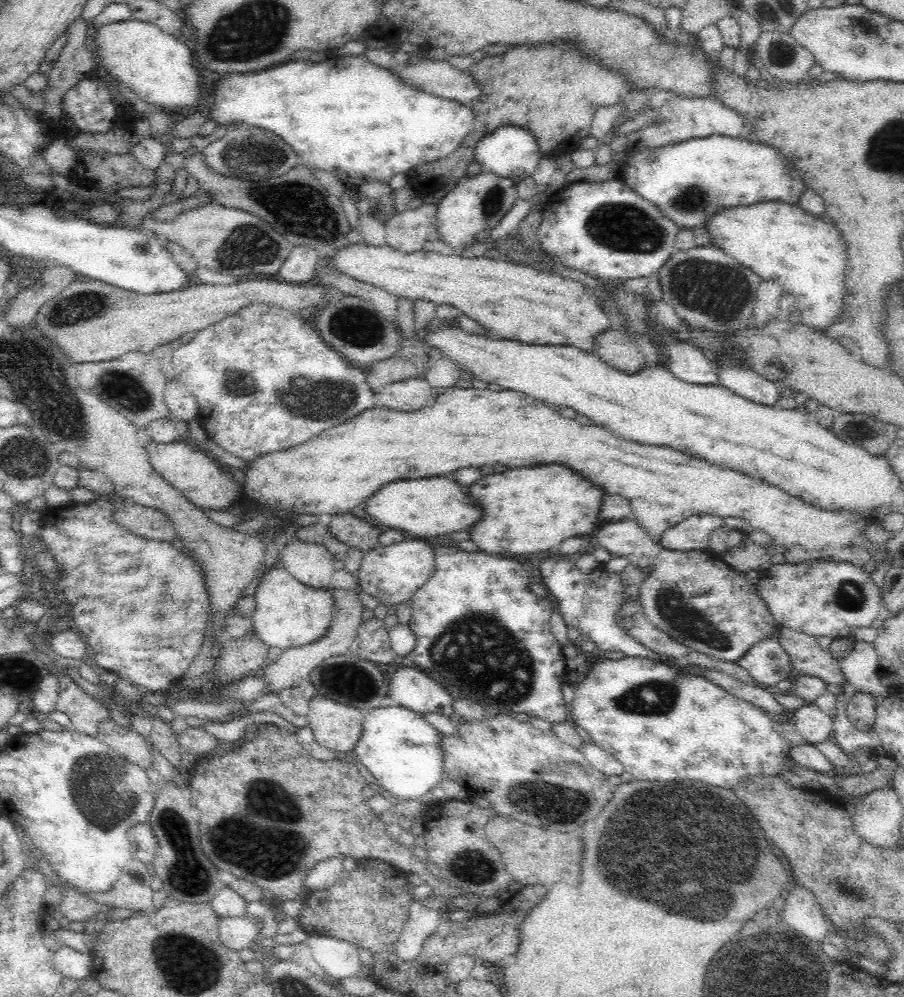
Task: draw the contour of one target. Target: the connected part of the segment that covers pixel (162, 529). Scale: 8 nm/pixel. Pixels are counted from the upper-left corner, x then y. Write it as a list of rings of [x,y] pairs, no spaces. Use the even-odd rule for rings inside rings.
[[[129,502],[114,510],[113,517],[120,527],[149,541],[172,542],[178,537],[174,523],[163,512],[151,506]]]

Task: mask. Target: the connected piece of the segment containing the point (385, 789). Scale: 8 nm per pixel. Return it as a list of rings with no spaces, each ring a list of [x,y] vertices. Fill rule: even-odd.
[[[388,706],[382,708],[376,707],[368,710],[363,718],[362,734],[360,734],[360,740],[356,742],[356,746],[354,746],[354,748],[351,750],[351,752],[356,755],[355,762],[358,762],[360,765],[362,764],[362,766],[364,766],[364,768],[367,770],[366,773],[374,778],[372,783],[373,789],[384,794],[385,796],[388,796],[393,802],[399,799],[426,799],[432,788],[440,785],[442,780],[442,749],[440,749],[440,745],[436,745],[440,741],[440,737],[438,737],[438,732],[436,732],[436,730],[434,730],[434,728],[432,728],[432,726],[430,726],[426,720],[422,719],[420,714],[421,713],[419,712],[414,712],[413,710],[408,710],[400,706]]]

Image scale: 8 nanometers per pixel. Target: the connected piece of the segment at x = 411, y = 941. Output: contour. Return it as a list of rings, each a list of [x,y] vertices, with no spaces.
[[[413,900],[412,904],[409,904],[409,919],[395,944],[397,956],[403,961],[413,961],[420,954],[424,938],[430,936],[438,924],[440,915],[436,910]]]

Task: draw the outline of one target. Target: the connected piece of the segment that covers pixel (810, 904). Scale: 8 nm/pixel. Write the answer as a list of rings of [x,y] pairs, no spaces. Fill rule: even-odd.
[[[800,885],[790,886],[780,915],[787,928],[799,936],[802,934],[810,941],[816,941],[820,944],[827,941],[827,934],[831,930],[830,924],[824,916],[824,911],[816,903],[812,892],[804,887],[800,887]]]

